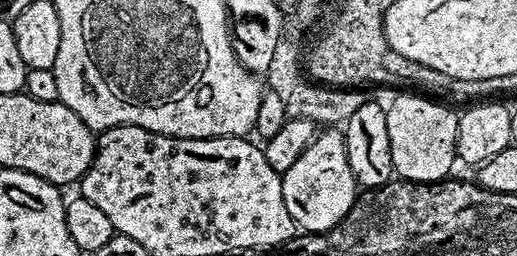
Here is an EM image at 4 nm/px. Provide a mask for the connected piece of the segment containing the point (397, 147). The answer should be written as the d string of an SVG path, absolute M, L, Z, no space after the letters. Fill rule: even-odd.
M420 93L412 94L416 95L398 96L392 107L390 103L387 108L392 165L401 179L412 179L415 183L439 183L451 172L448 170L452 162L457 162L456 134L460 121L457 112L443 107L440 104L443 102L433 101Z

